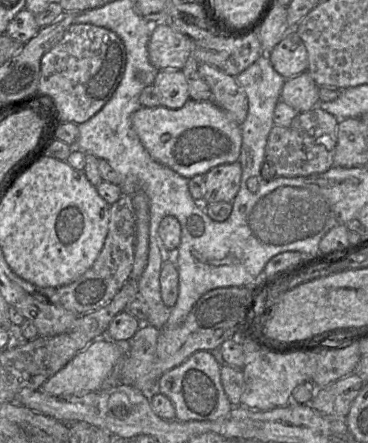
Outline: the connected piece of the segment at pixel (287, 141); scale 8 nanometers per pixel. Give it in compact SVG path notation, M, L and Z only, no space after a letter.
M321 109L298 114L287 127L273 126L265 147L261 175L265 180L294 178L323 173L333 166L339 121Z

